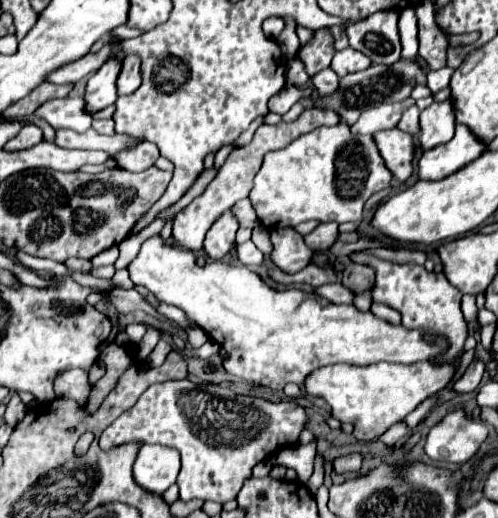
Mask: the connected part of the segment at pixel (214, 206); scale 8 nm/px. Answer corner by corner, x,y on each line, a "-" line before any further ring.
307,108
295,122
287,124
287,122
279,122
275,126
263,124
257,128
253,140
243,146
243,148
235,148
229,158
225,160
225,164
219,168
217,176
209,182
209,186
205,188
205,192
201,196
197,196
189,206
185,206
173,220
173,240
179,248
189,248
191,252
201,252
203,248
203,238
207,234
207,230
211,228
211,224
227,210
231,210
231,206
243,198
249,196
251,186
253,186
253,178
261,168
263,156
271,150
281,150
285,148
291,140
299,138
301,134
307,134
319,126
335,126
341,118
337,116
337,112
333,110
325,110
325,108

